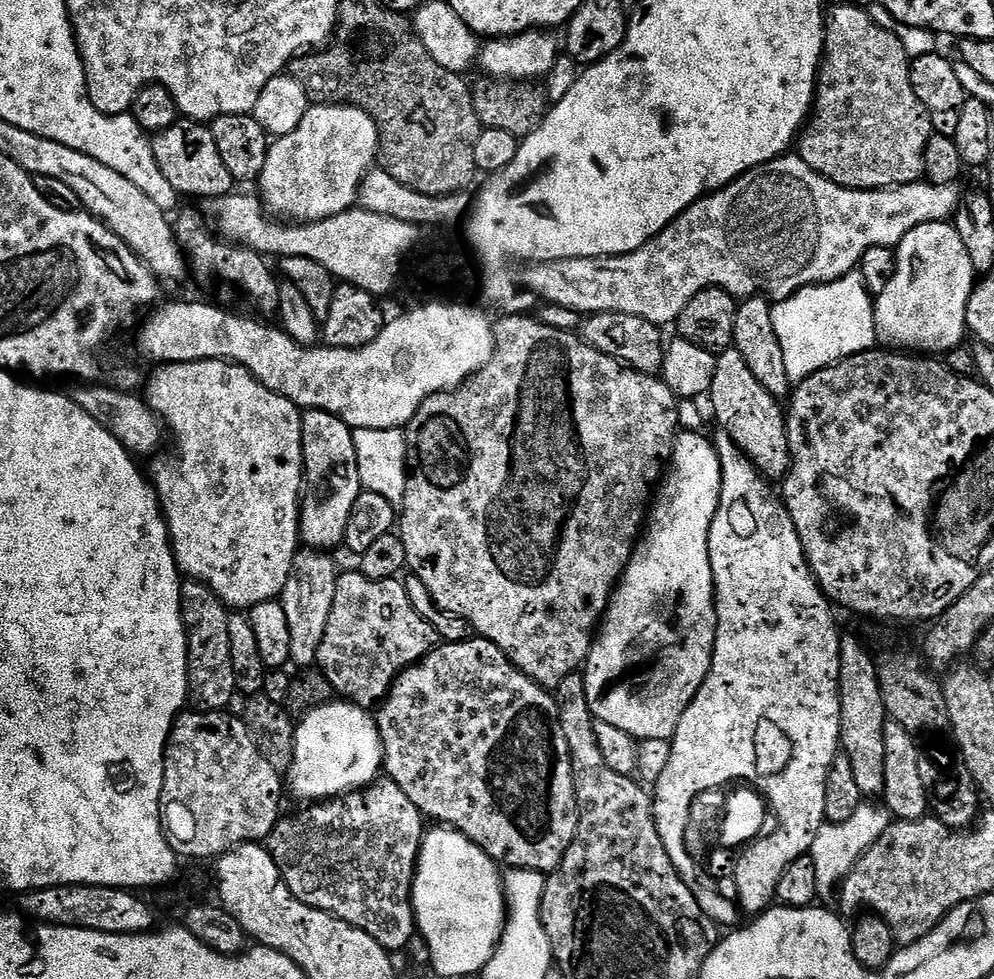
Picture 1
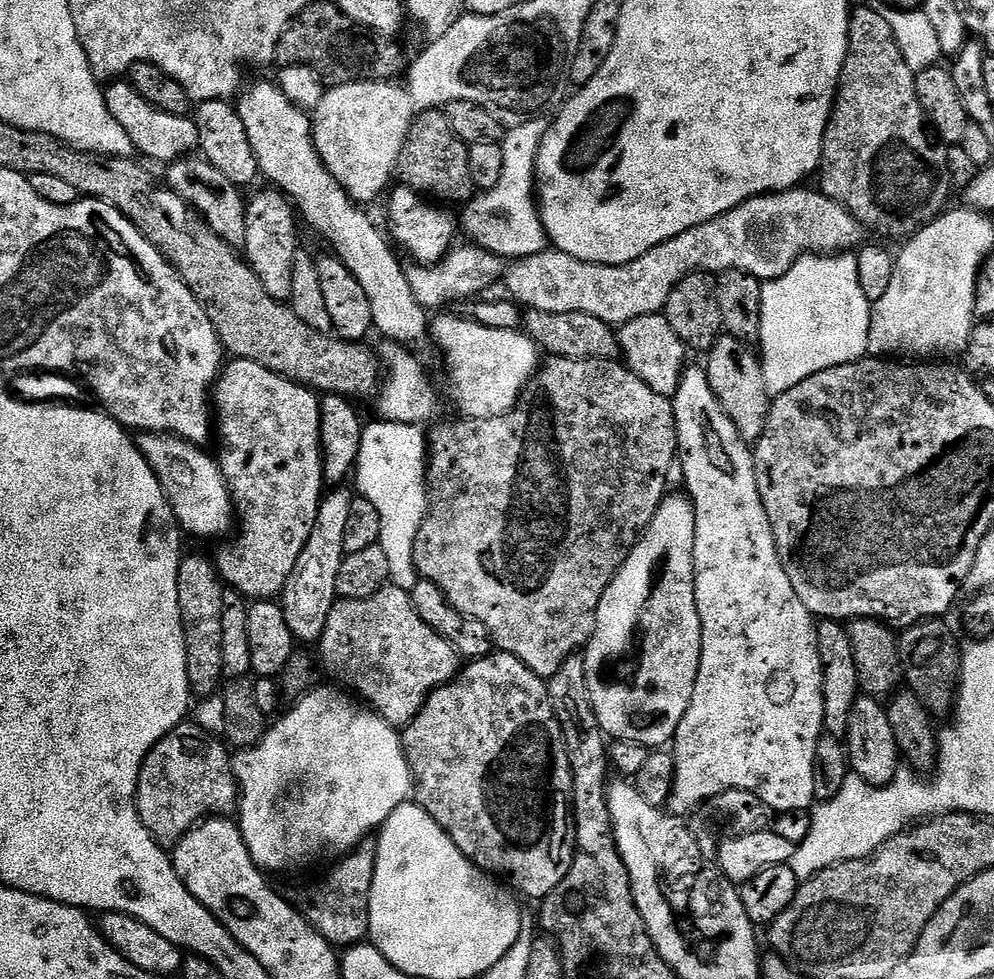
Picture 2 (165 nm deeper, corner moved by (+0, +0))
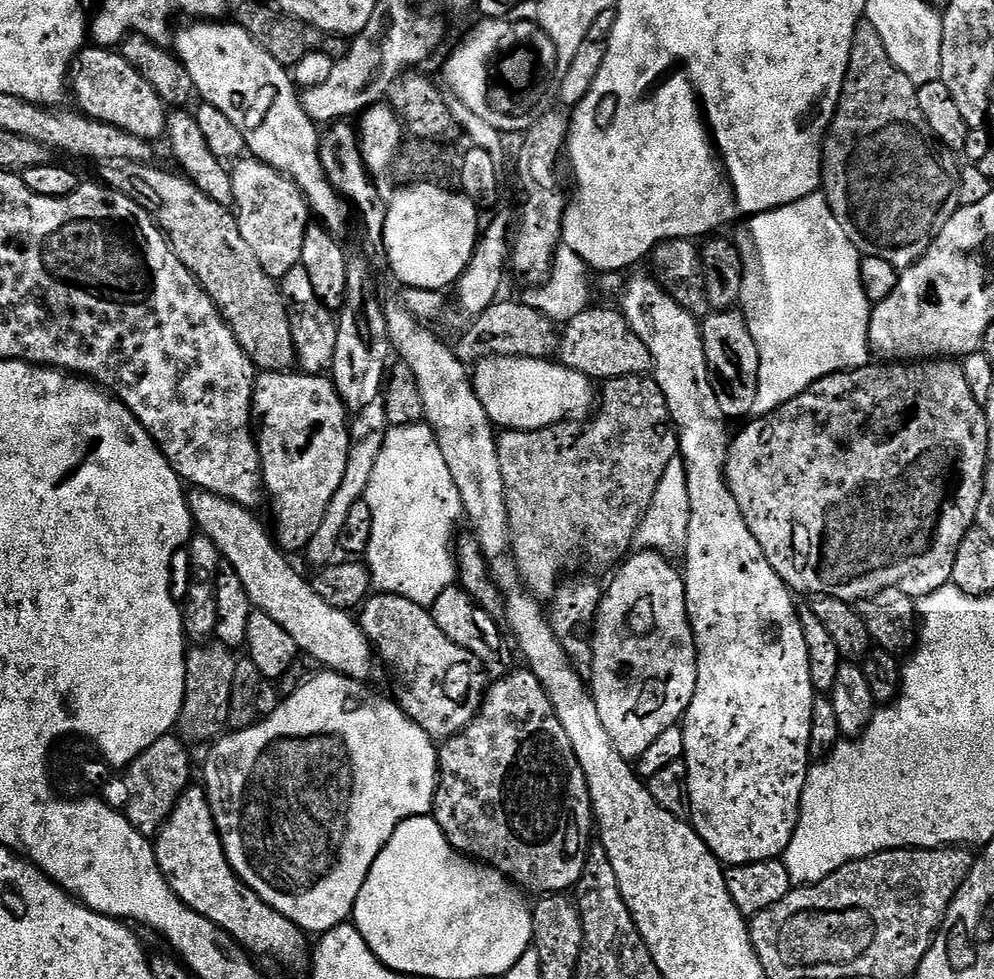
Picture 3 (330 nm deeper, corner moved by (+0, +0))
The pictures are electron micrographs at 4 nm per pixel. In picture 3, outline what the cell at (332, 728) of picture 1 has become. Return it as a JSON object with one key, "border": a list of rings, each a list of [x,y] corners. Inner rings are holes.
{"border":[[[331,670],[321,671],[320,676],[314,678],[314,682],[306,682],[302,690],[292,696],[283,697],[274,714],[261,719],[251,728],[232,730],[221,735],[211,745],[212,753],[208,756],[208,773],[205,774],[202,784],[207,791],[210,810],[214,814],[216,829],[230,866],[238,874],[241,882],[250,886],[250,890],[254,890],[258,898],[262,898],[262,902],[278,910],[278,914],[290,918],[290,922],[294,922],[308,934],[326,933],[351,917],[358,902],[358,890],[362,890],[362,882],[366,882],[370,866],[374,866],[374,858],[382,854],[394,830],[398,830],[403,820],[429,815],[436,802],[436,786],[440,778],[437,745],[432,737],[424,733],[405,714],[395,699],[387,700],[386,697],[371,692],[368,686],[367,683],[354,680],[351,676]]]}

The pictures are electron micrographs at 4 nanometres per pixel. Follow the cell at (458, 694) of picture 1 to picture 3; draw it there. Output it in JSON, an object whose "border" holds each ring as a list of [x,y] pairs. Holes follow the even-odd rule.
{"border":[[[513,670],[506,676],[491,681],[490,687],[484,694],[484,704],[480,713],[463,728],[458,735],[443,741],[438,748],[440,761],[440,778],[436,786],[436,802],[434,815],[438,826],[446,834],[450,846],[465,856],[496,868],[507,876],[513,884],[529,893],[535,894],[564,894],[575,889],[576,883],[582,878],[588,850],[594,840],[594,817],[592,814],[592,799],[588,793],[586,774],[582,774],[582,766],[578,766],[578,758],[574,754],[574,746],[570,746],[570,738],[566,738],[566,730],[562,730],[562,722],[558,722],[558,714],[554,714],[554,706],[534,673],[527,670]]]}

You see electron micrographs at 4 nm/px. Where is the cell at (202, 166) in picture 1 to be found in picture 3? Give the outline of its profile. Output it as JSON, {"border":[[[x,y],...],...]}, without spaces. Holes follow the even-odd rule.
{"border":[[[99,46],[85,47],[77,55],[70,69],[70,92],[73,97],[76,95],[76,100],[80,103],[77,104],[79,111],[92,120],[101,120],[110,126],[118,126],[118,130],[126,130],[126,134],[134,134],[149,142],[156,142],[159,136],[161,139],[167,133],[169,109],[163,98],[138,70],[130,66],[119,51]]]}

